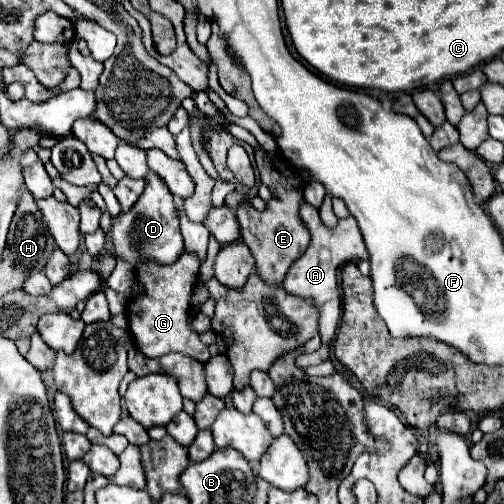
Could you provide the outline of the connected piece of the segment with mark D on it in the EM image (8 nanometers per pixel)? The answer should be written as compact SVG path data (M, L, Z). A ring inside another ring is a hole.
M149 172L145 178L147 188L137 204L129 212L121 212L109 230L113 254L129 262L133 268L137 268L141 262L155 262L163 266L173 264L185 248L183 236L179 232L179 210L173 202L173 194L169 188L165 188L165 182L155 176L155 172Z

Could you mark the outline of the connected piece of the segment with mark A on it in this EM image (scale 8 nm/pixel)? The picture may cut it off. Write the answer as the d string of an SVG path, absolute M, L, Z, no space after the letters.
M301 202L301 220L305 222L305 226L311 232L311 244L305 250L305 254L295 260L285 276L283 288L293 294L293 296L301 296L309 302L313 302L319 310L319 334L323 344L329 344L335 336L339 321L341 318L342 298L337 285L337 268L341 268L345 262L361 262L361 260L369 260L361 230L357 226L357 222L353 220L353 216L341 218L339 224L335 228L327 228L321 218L317 208L313 208L307 202Z

